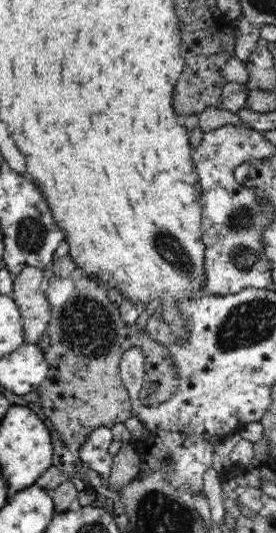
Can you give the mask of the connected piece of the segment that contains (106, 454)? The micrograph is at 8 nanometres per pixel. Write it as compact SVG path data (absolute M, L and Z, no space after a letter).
M105 425L95 427L85 437L85 443L77 449L81 463L102 476L108 476L113 467L113 459L115 459L109 451L112 441L111 427Z

